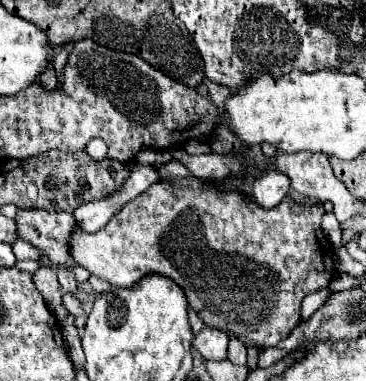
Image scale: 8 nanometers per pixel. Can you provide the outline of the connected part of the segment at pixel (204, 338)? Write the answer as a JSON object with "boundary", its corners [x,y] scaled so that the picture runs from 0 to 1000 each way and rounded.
{"boundary":[[[557,861],[530,887],[525,913],[541,919],[563,945],[612,945],[623,913],[623,882],[596,861]]]}

